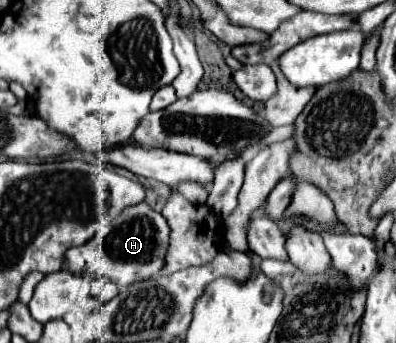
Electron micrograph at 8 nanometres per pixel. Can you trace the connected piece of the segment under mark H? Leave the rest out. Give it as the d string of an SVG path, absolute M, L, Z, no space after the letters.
M147 202L127 206L119 212L119 216L101 228L89 242L77 248L69 248L65 258L69 260L67 268L77 274L101 276L105 280L115 282L117 286L129 286L133 282L141 282L157 276L165 266L165 256L169 250L171 228L163 214L155 212Z

